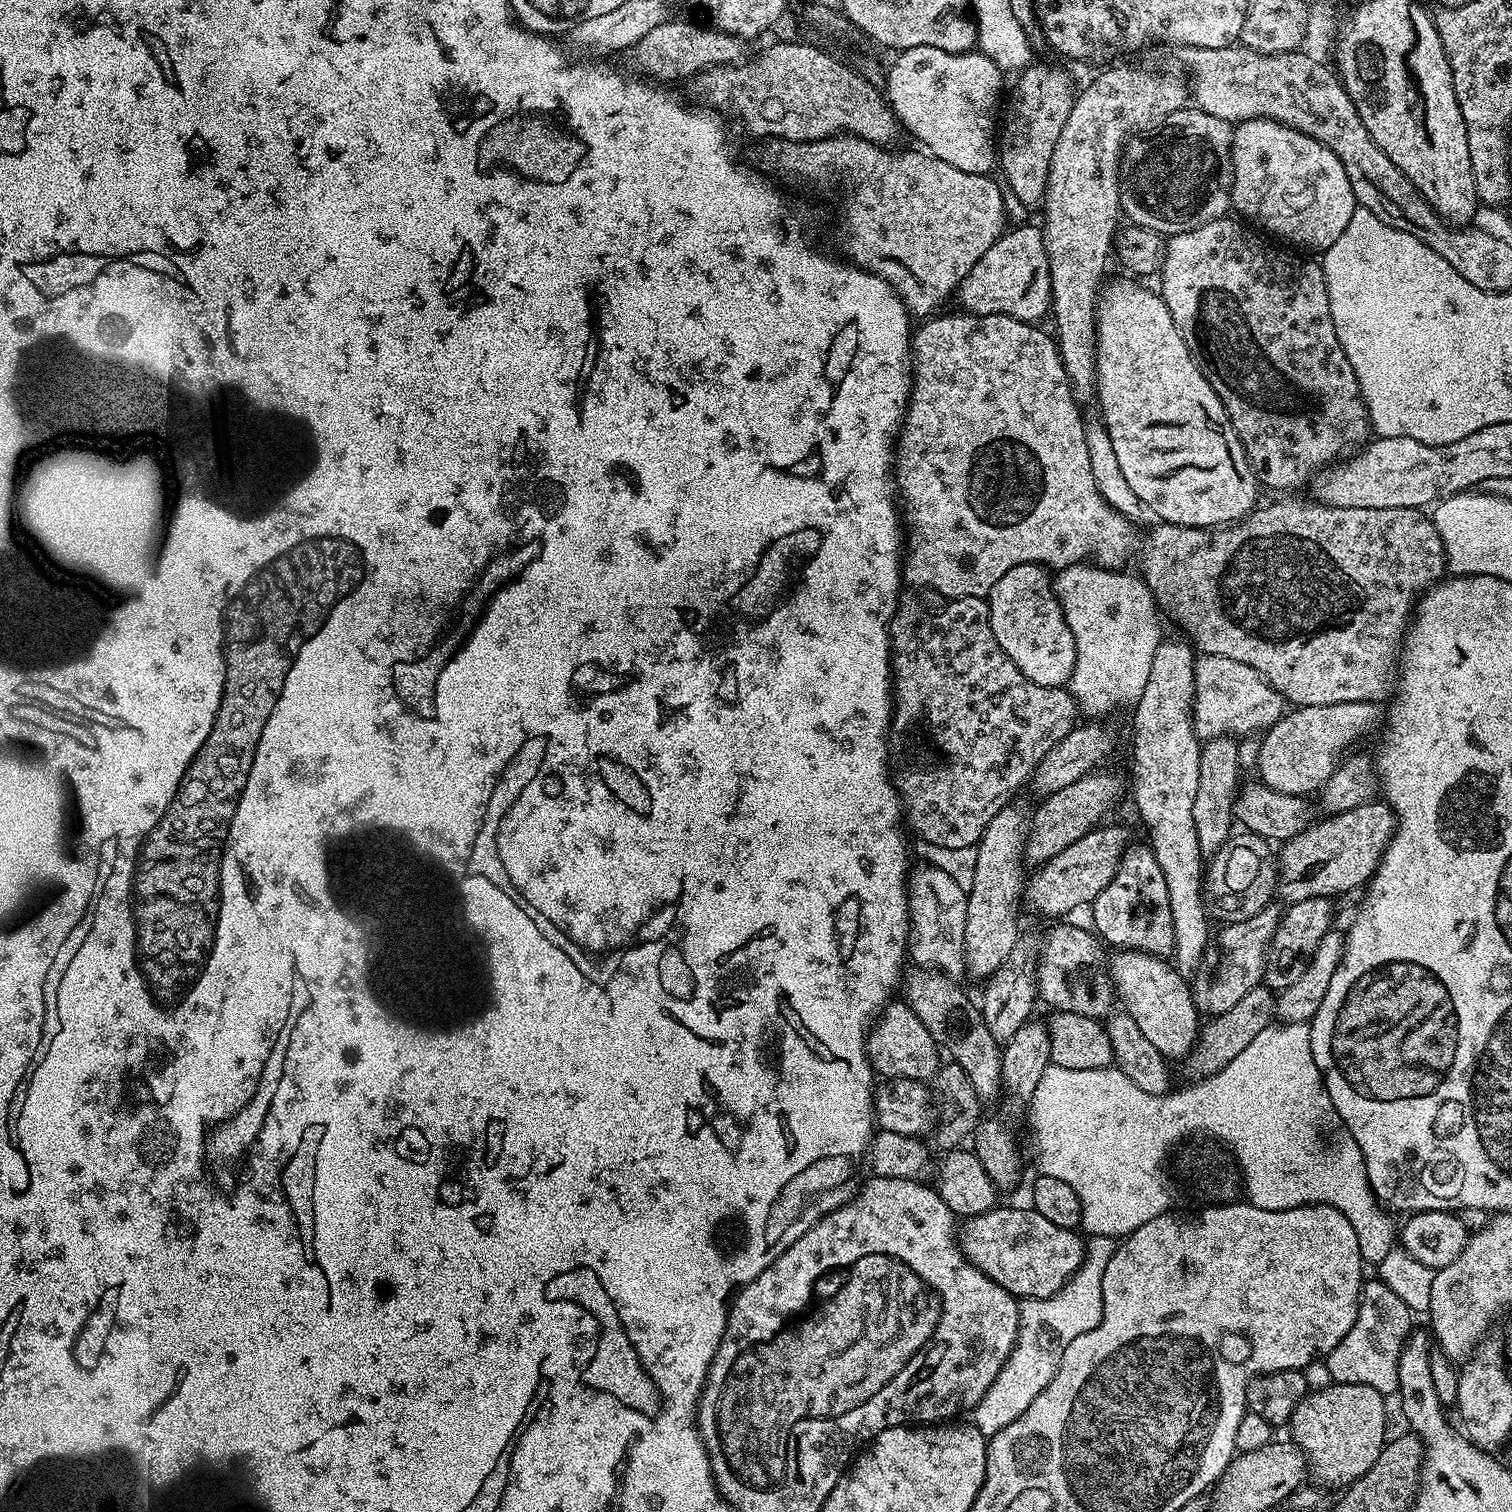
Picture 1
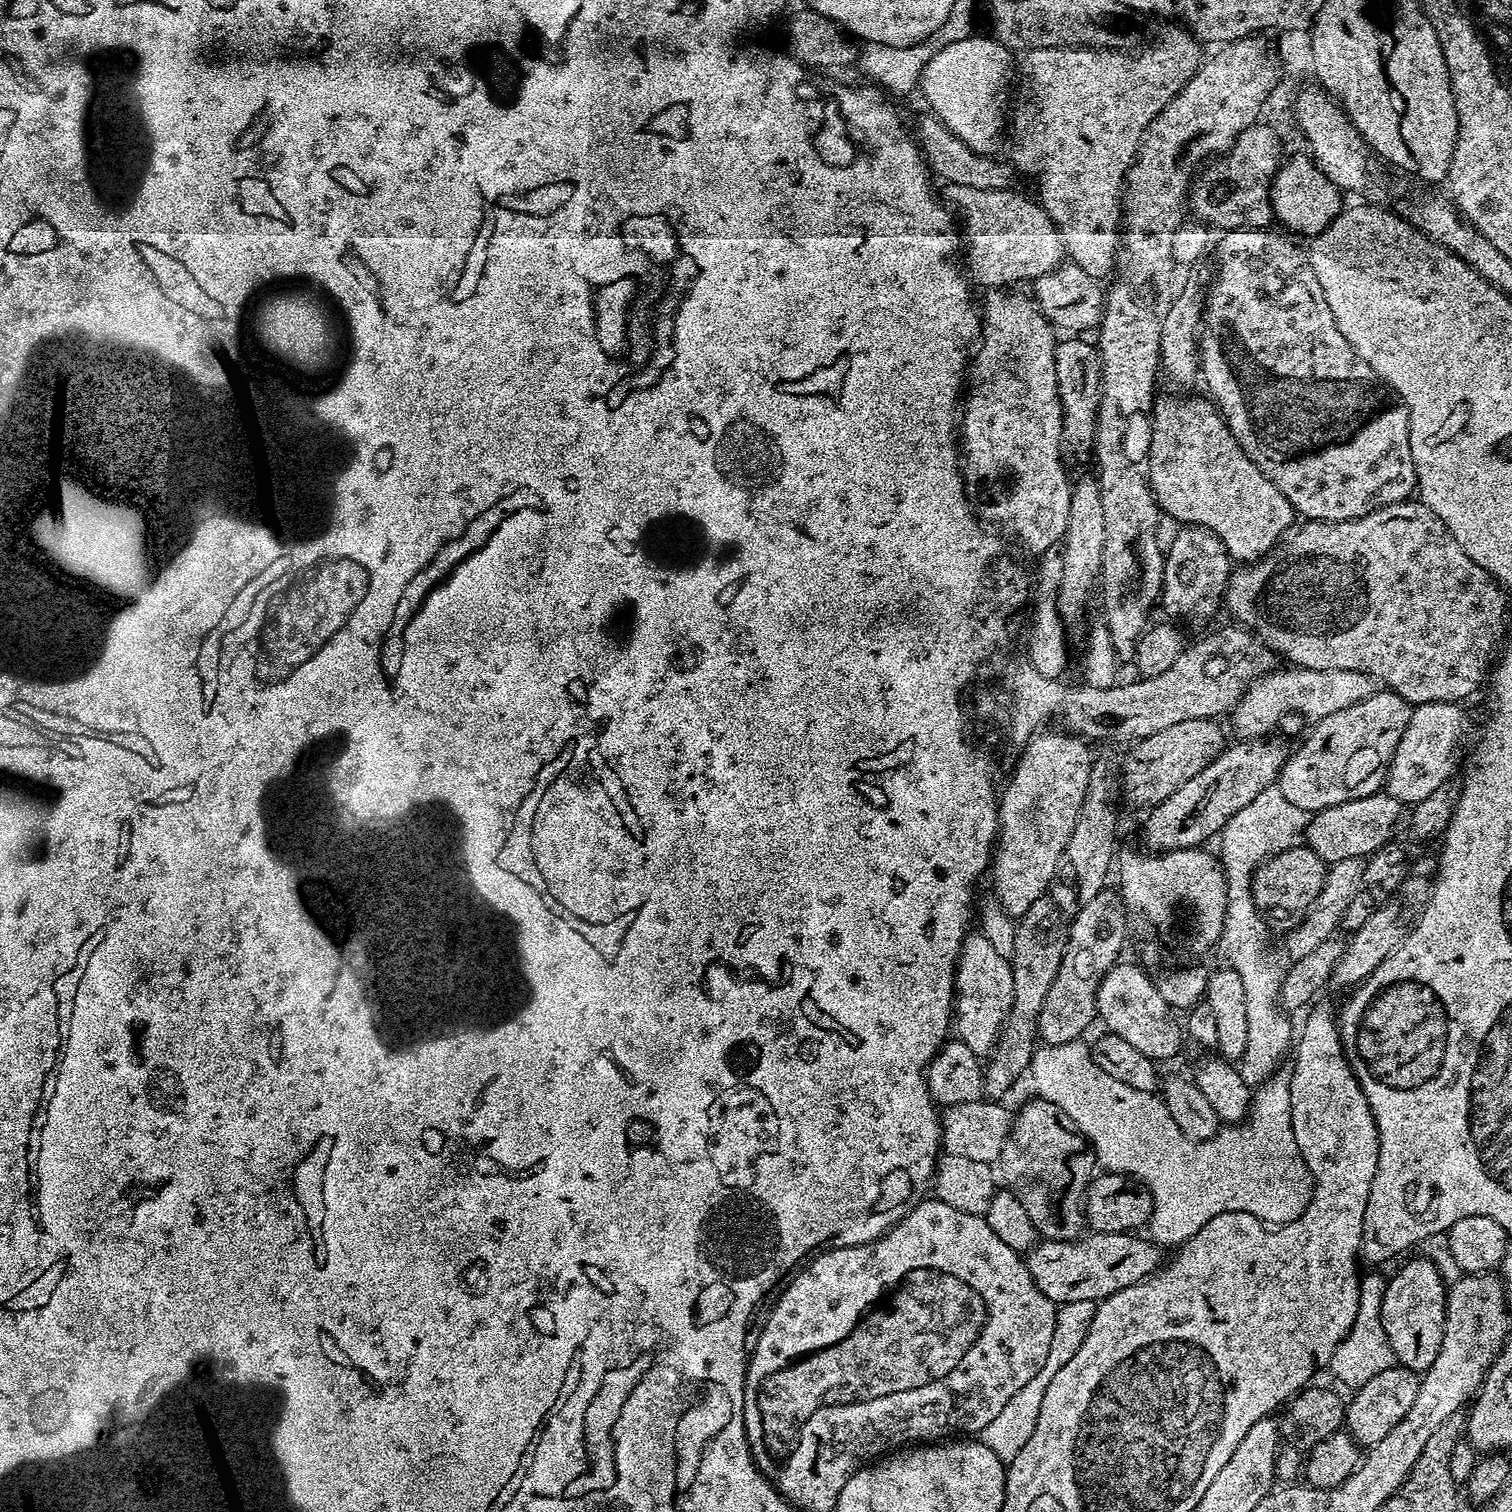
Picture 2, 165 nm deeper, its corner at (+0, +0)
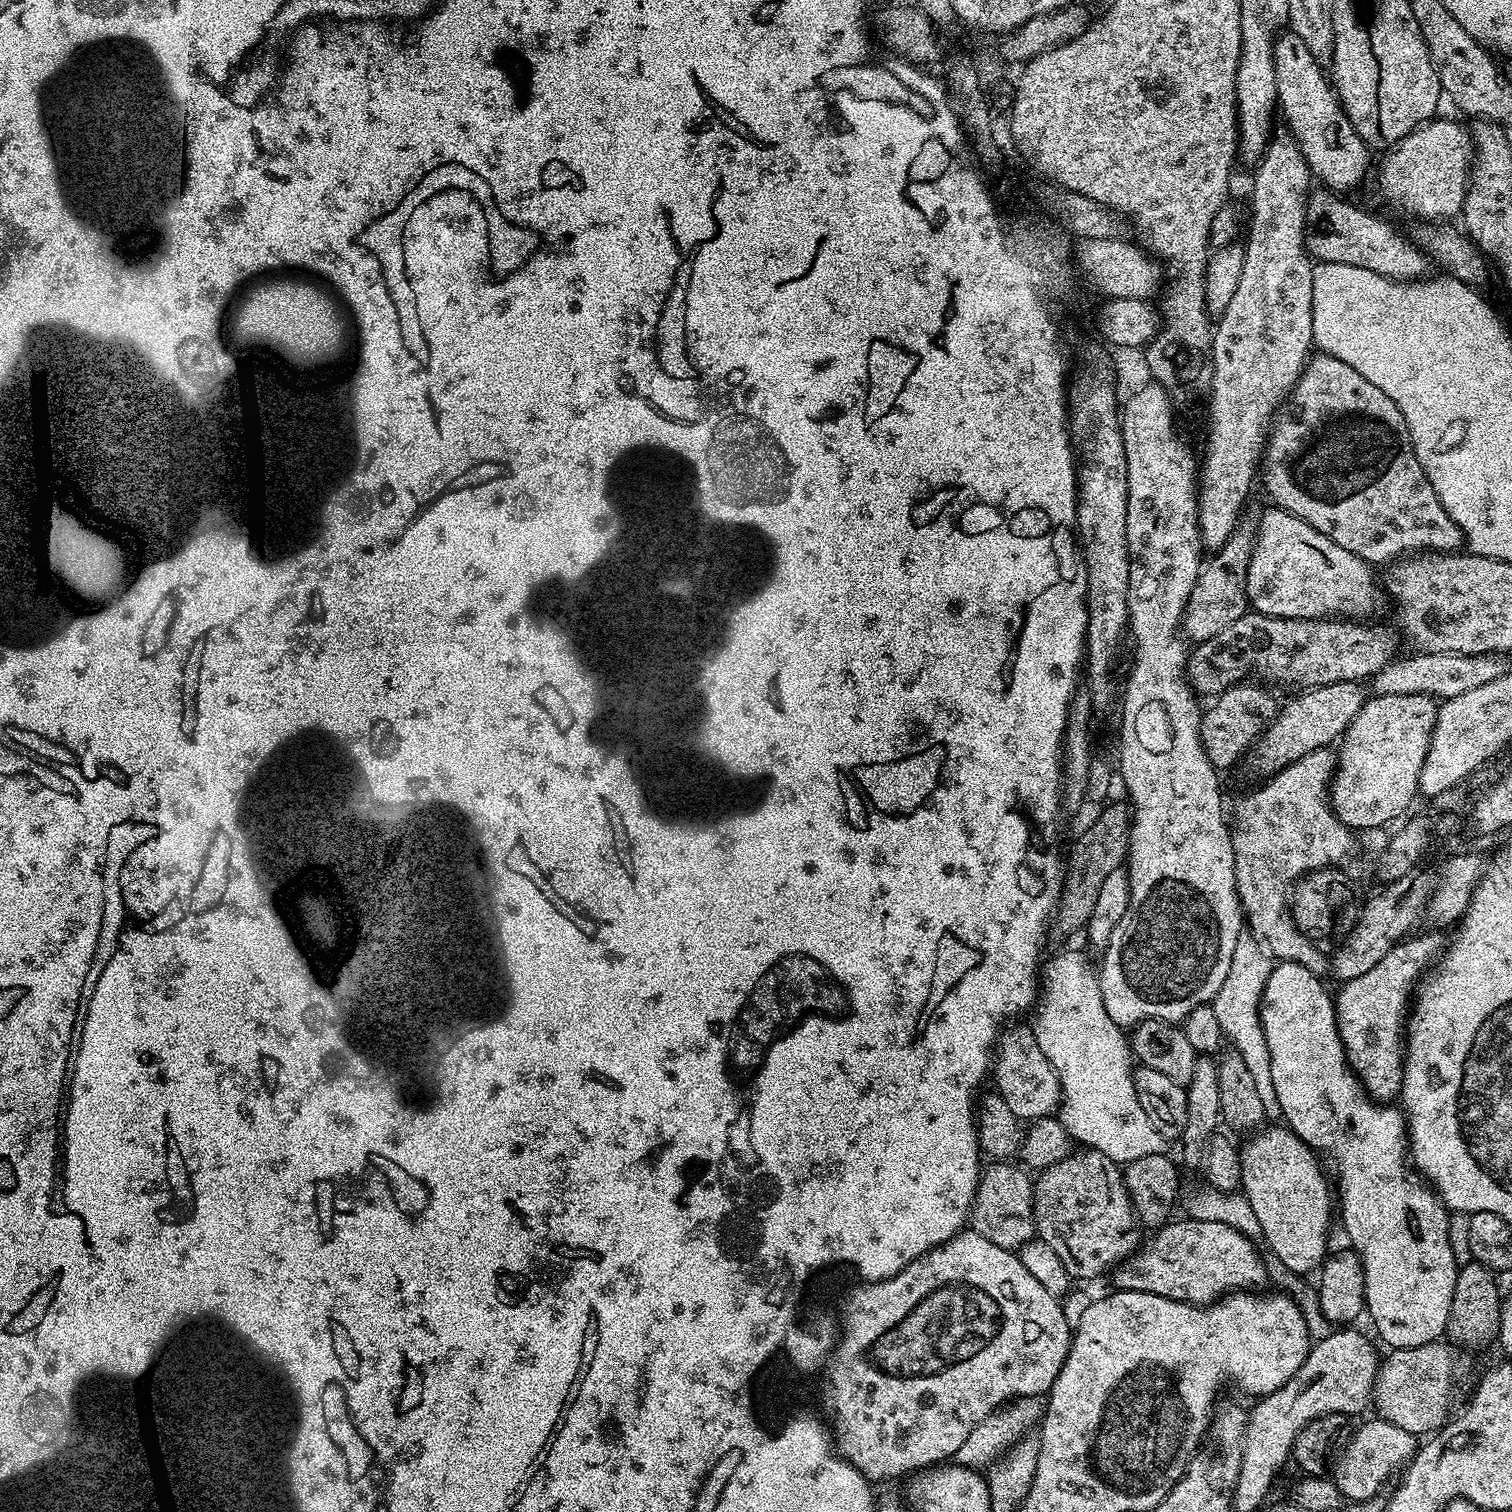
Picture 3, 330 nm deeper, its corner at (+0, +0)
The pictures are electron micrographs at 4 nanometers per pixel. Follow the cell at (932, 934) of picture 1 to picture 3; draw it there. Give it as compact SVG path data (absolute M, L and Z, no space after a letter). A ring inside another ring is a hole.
M1016 1026L1005 1027L996 1042L994 1063L990 1068L991 1079L996 1079L994 1090L1021 1122L1052 1116L1059 1109L1062 1099L1058 1074L1054 1066L1050 1066L1046 1054L1042 1054L1031 1027L1012 1027Z

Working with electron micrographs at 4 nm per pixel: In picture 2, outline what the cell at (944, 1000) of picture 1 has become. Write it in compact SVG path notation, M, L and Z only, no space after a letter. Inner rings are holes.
M1039 1098L1031 1099L1020 1109L1015 1109L1010 1138L1000 1151L998 1180L1002 1188L1012 1194L1026 1210L1027 1217L1041 1237L1050 1240L1074 1240L1081 1235L1086 1224L1082 1199L1094 1172L1094 1157L1088 1141L1066 1123L1058 1106Z

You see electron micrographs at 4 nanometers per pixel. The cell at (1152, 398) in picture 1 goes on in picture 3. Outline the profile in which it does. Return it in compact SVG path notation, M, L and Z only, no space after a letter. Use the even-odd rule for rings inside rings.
M1275 506L1269 507L1269 512L1261 518L1260 524L1256 528L1256 542L1252 545L1252 557L1248 563L1248 574L1244 582L1244 591L1247 595L1247 603L1251 609L1264 616L1285 617L1287 619L1298 620L1326 620L1329 618L1372 618L1376 611L1384 604L1384 596L1386 600L1386 592L1376 581L1377 569L1368 561L1364 560L1358 554L1354 554L1350 550L1342 550L1342 546L1338 546L1330 538L1326 538L1326 534L1322 534L1318 530L1314 530L1314 526L1310 526L1306 522L1302 522L1302 518L1298 518L1294 514L1290 514L1284 508Z

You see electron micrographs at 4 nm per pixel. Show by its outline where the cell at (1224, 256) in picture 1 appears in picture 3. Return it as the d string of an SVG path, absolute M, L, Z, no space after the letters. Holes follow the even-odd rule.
M1309 355L1307 364L1300 371L1298 382L1292 387L1292 391L1287 397L1286 408L1287 404L1288 416L1277 415L1271 421L1266 433L1262 459L1258 464L1259 479L1264 479L1264 488L1272 495L1271 503L1275 507L1284 508L1290 514L1302 518L1302 522L1306 522L1310 526L1314 526L1314 530L1326 534L1326 538L1330 538L1335 544L1342 546L1342 550L1350 550L1354 554L1358 554L1373 566L1380 566L1383 560L1393 559L1392 561L1395 561L1405 554L1415 554L1425 550L1456 552L1464 544L1464 532L1454 522L1454 518L1450 518L1450 514L1446 514L1442 502L1436 497L1434 486L1430 486L1430 482L1418 462L1406 426L1406 418L1402 418L1402 410L1398 410L1396 403L1390 398L1386 398L1386 394L1382 394L1382 390L1378 390L1378 386L1374 386L1374 382L1366 382L1366 378L1362 378L1362 374L1358 374L1358 370L1354 370L1354 366L1346 366L1346 362L1333 356Z

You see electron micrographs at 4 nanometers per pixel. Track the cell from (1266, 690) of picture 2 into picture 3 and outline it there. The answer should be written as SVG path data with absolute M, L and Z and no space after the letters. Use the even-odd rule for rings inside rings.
M1421 652L1416 656L1408 656L1391 660L1386 666L1370 677L1371 691L1377 696L1386 694L1433 694L1435 697L1449 700L1474 686L1484 686L1494 678L1500 678L1510 670L1509 657L1502 652L1486 654L1454 654L1453 652Z

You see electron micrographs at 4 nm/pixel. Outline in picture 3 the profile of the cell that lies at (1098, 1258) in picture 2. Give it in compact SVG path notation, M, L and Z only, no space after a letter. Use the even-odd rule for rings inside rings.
M1179 1218L1173 1219L1171 1222L1164 1225L1162 1228L1155 1229L1152 1241L1141 1243L1140 1247L1136 1249L1132 1255L1126 1257L1123 1262L1116 1265L1110 1273L1110 1279L1112 1279L1111 1287L1121 1292L1145 1292L1146 1294L1158 1294L1159 1296L1165 1296L1171 1300L1181 1300L1187 1304L1194 1304L1197 1306L1203 1306L1206 1304L1213 1304L1216 1300L1219 1300L1223 1296L1227 1296L1229 1292L1243 1292L1245 1290L1260 1290L1265 1286L1268 1279L1266 1272L1266 1266L1264 1265L1264 1257L1261 1249L1256 1249L1257 1245L1248 1236L1243 1236L1238 1230L1234 1230L1234 1226L1226 1226L1222 1222L1206 1222L1205 1220L1193 1220L1191 1218Z

